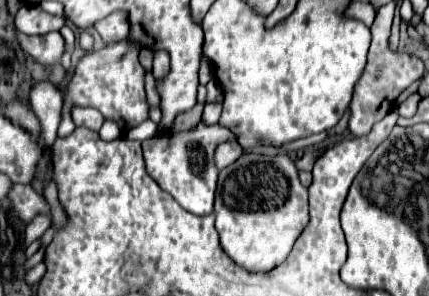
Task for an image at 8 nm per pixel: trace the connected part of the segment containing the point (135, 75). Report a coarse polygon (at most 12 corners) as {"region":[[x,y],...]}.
{"region":[[127,41],[79,61],[65,93],[123,133],[149,119],[145,69]]}

